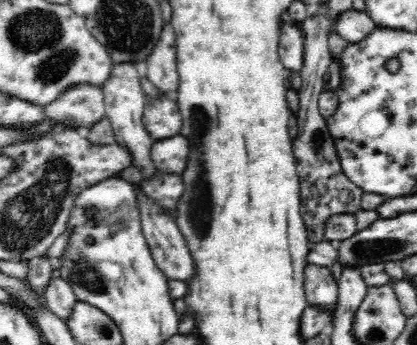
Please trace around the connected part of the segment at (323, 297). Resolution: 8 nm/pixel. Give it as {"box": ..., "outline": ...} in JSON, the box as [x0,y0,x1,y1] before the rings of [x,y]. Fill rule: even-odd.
{"box":[304,265,338,321],"outline":[[[307,265],[304,281],[307,305],[327,311],[332,321],[338,303],[338,286],[332,272],[327,267]]]}

